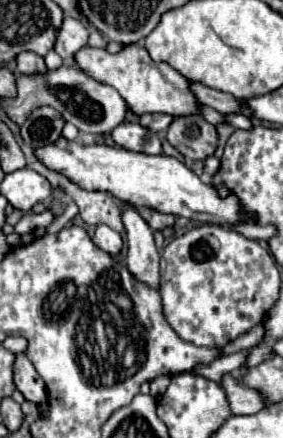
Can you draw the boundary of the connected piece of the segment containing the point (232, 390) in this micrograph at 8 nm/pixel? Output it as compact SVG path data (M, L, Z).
M233 373L223 375L221 385L227 393L233 415L253 415L265 407L263 393L259 393L251 387L245 387L243 383L239 383L239 379L235 379Z

